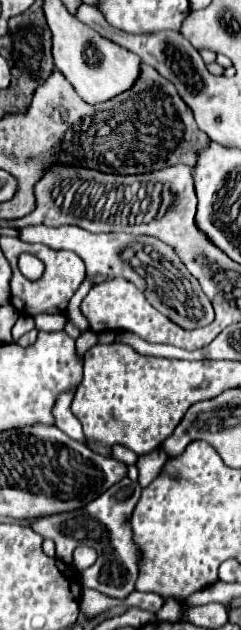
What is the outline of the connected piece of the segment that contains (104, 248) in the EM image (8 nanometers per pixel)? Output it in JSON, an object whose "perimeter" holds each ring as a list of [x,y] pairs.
{"perimeter":[[[67,225],[67,227],[25,227],[19,229],[21,235],[19,239],[27,243],[43,243],[49,245],[51,249],[69,249],[77,253],[85,265],[87,265],[87,277],[77,289],[77,293],[71,297],[69,307],[67,307],[67,317],[69,321],[79,327],[81,331],[89,329],[87,317],[81,313],[81,301],[89,293],[89,289],[95,283],[105,283],[117,277],[123,277],[131,281],[141,293],[145,293],[147,301],[157,307],[163,315],[167,315],[173,323],[181,325],[183,329],[197,329],[213,323],[215,313],[211,307],[211,301],[207,295],[201,291],[199,281],[187,271],[187,267],[179,261],[175,251],[165,245],[163,241],[147,235],[127,235],[127,233],[89,233],[81,227]]]}

